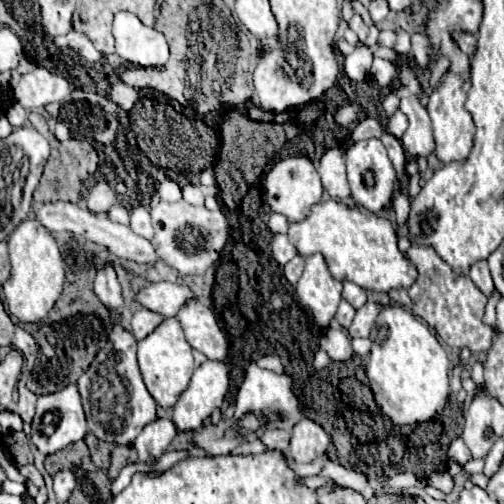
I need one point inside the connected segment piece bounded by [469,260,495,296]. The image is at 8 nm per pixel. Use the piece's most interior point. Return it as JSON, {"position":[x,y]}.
{"position":[479,273]}

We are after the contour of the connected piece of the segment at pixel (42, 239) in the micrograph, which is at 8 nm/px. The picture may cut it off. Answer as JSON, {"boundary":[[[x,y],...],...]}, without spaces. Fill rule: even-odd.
{"boundary":[[[37,220],[21,222],[15,232],[9,236],[9,262],[11,262],[11,276],[3,284],[5,302],[9,306],[9,312],[21,322],[43,322],[47,314],[51,312],[55,300],[59,298],[63,290],[65,270],[63,270],[63,258],[61,252],[49,232],[37,224]]]}

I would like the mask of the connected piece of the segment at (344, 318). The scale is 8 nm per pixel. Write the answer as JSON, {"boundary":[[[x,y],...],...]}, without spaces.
{"boundary":[[[341,300],[335,320],[337,320],[337,322],[343,326],[343,328],[349,328],[349,324],[351,324],[353,316],[355,316],[355,308],[353,308],[353,306],[351,306],[347,300]]]}

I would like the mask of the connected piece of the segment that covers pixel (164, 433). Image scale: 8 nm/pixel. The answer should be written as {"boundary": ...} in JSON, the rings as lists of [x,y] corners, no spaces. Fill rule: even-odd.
{"boundary":[[[155,418],[153,422],[149,422],[133,442],[133,446],[139,454],[139,460],[141,462],[157,460],[167,450],[169,442],[175,438],[175,434],[177,434],[177,428],[175,428],[173,420],[169,420],[169,418]]]}

